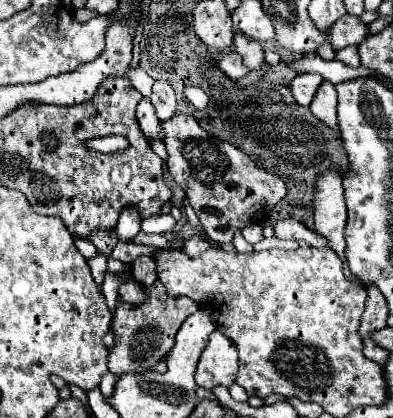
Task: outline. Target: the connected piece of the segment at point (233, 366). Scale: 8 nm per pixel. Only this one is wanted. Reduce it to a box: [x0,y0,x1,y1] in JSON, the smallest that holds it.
[195,331,237,389]

